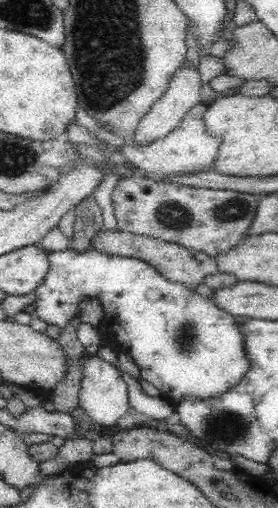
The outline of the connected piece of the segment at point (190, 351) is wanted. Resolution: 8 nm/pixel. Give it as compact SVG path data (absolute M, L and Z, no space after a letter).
M68 247L66 250L45 250L49 262L47 273L41 283L33 289L33 317L49 327L63 331L73 317L78 317L81 302L86 298L97 297L103 306L104 317L108 322L106 332L117 333L117 343L128 350L135 360L140 375L170 402L179 398L211 399L215 393L223 393L241 381L241 375L249 370L245 357L245 344L242 332L229 315L214 306L209 299L202 297L179 283L165 279L154 267L143 260L131 256L107 255L94 249L77 252Z

